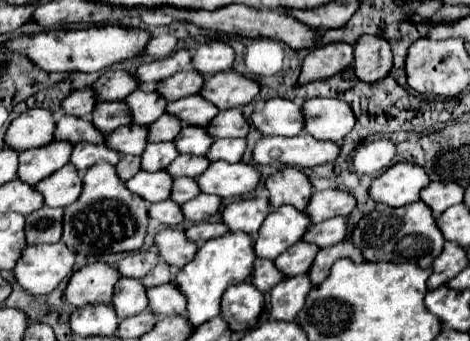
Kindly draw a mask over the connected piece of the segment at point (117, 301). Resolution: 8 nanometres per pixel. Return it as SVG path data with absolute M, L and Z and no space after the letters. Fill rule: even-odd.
M120 277L118 279L118 287L114 287L114 299L112 305L118 313L120 319L132 317L142 313L148 307L146 301L146 289L138 279L128 279L128 277Z

